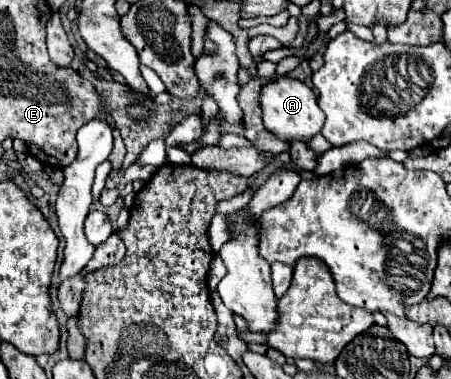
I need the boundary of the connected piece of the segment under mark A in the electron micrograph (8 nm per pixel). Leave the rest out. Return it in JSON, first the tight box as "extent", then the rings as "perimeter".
{"extent":[261,77,325,143],"perimeter":[[[279,77],[275,83],[269,83],[261,89],[261,111],[265,129],[289,143],[291,141],[309,143],[321,131],[325,121],[325,115],[317,105],[315,93],[305,83],[291,77]]]}

